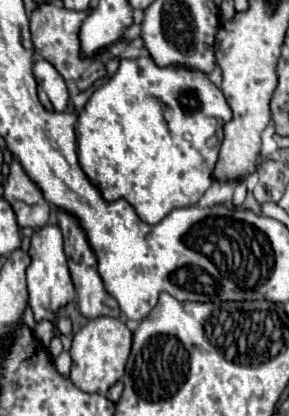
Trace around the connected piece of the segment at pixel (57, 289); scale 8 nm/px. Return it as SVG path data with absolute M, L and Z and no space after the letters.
M44 225L44 227L36 229L34 235L30 237L28 255L30 255L30 265L26 269L26 279L28 279L30 307L34 311L36 321L40 321L40 319L54 321L54 313L74 299L74 285L72 285L68 265L66 265L60 227L58 225Z

